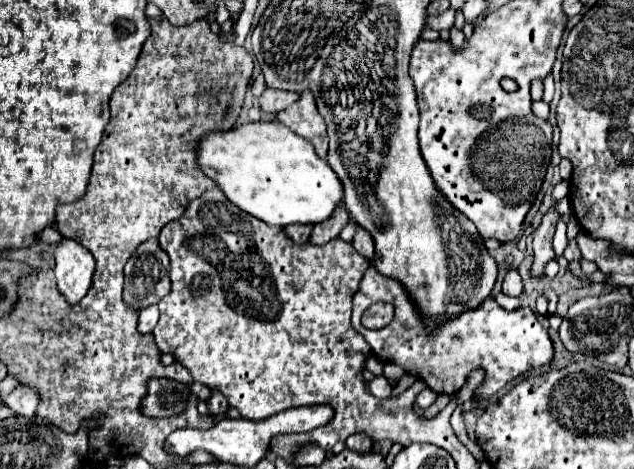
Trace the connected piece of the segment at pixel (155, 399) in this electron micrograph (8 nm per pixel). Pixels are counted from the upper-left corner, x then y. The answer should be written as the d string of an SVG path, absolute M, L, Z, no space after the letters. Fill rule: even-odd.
M150 379L148 391L142 399L142 413L146 417L172 417L184 411L188 397L194 393L206 401L210 389L200 383L174 383L174 379Z

